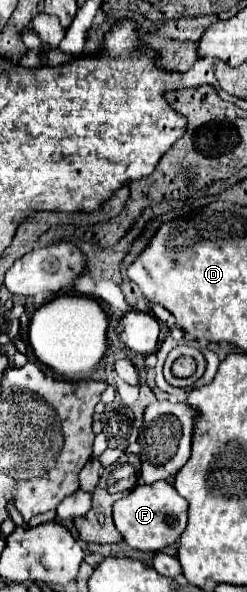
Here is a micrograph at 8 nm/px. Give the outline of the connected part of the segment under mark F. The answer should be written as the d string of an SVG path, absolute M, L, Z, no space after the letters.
M155 482L151 486L139 484L125 498L113 504L113 520L123 540L143 552L159 552L179 540L187 524L187 500L183 500L177 490L167 482Z

